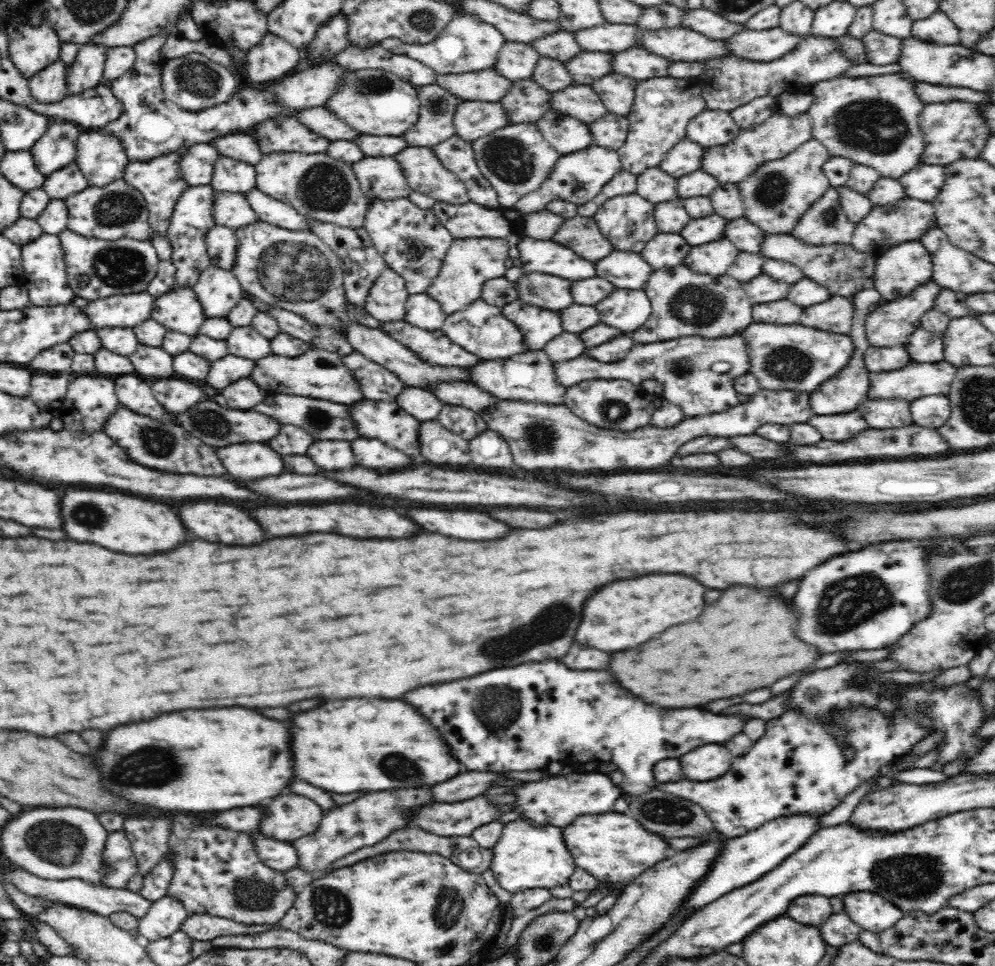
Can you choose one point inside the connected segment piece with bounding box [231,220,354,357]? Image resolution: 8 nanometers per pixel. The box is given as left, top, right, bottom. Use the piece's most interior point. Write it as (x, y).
(294, 269)

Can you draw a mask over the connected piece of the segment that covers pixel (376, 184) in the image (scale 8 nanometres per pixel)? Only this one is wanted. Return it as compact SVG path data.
M364 157L350 164L369 207L376 200L409 199L407 179L394 157Z

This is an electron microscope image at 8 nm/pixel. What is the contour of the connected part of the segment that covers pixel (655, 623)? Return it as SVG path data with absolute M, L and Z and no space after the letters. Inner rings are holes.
M650 574L636 580L612 582L596 590L596 594L584 604L576 642L604 652L620 652L640 646L670 626L700 616L706 608L704 592L706 588L700 586L700 582L682 574Z

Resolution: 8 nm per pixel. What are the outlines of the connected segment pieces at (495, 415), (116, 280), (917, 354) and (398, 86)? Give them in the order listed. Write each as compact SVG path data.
M759 389L756 394L749 397L749 401L729 408L723 413L707 414L704 416L684 419L676 426L669 429L653 427L651 424L642 428L620 432L612 429L601 429L588 424L585 420L576 416L564 404L544 404L543 402L522 402L520 400L504 400L496 397L496 402L488 408L481 410L478 415L486 421L487 428L496 431L509 444L514 462L524 470L574 470L574 472L586 472L586 470L632 470L632 468L658 468L672 461L680 446L689 440L702 436L726 436L736 437L740 434L752 434L762 424L794 424L794 422L806 422L812 416L810 410L809 393L800 391L770 391Z
M66 228L57 235L64 251L69 285L75 295L89 301L108 296L127 295L147 290L148 283L159 269L157 250L150 241L120 238L104 241L72 233Z
M922 328L914 330L908 338L908 342L904 342L902 346L906 346L908 354L916 362L942 362L944 360L942 358L944 356L942 354L944 342L936 334L928 332L928 330L922 330Z
M374 68L344 69L338 88L322 107L332 111L360 135L400 137L408 128L416 124L420 101L418 101L416 86L403 81L392 72Z

